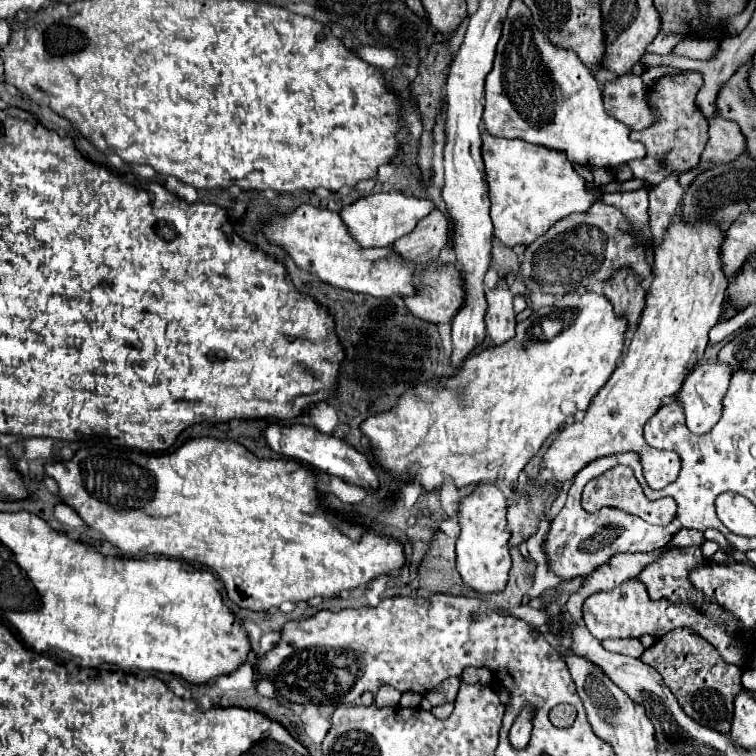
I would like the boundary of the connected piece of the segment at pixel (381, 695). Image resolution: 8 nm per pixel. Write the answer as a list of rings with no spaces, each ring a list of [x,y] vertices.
[[[381,685],[377,695],[375,695],[375,705],[377,707],[399,707],[401,691],[397,691],[391,685]]]

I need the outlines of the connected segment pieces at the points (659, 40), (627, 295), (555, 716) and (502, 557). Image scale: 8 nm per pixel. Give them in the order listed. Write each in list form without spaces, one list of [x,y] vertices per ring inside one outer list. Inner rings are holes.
[[[659,33],[659,35],[653,39],[653,43],[647,47],[647,51],[659,53],[659,55],[671,53],[673,47],[679,43],[679,39],[681,39],[679,35],[663,35],[663,33]]]
[[[615,273],[615,277],[603,285],[603,295],[615,307],[617,317],[625,317],[627,333],[635,331],[645,307],[645,289],[639,277],[633,273]]]
[[[557,705],[551,713],[549,713],[549,719],[555,727],[571,727],[573,721],[575,721],[577,713],[571,705]]]
[[[477,485],[459,501],[461,535],[457,539],[457,571],[467,587],[477,593],[501,593],[507,587],[511,557],[507,531],[507,497],[493,485]]]

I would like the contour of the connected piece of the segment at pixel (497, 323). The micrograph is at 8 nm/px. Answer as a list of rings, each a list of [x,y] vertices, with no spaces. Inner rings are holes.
[[[499,279],[499,285],[487,291],[487,315],[485,325],[491,341],[501,345],[515,335],[515,311],[513,311],[513,293],[509,291],[505,279]]]

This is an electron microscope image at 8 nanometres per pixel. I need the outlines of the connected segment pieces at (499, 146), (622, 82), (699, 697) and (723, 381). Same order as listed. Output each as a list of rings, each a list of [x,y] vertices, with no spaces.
[[[483,131],[483,163],[489,183],[495,237],[507,247],[531,245],[559,219],[573,213],[587,213],[605,191],[633,191],[645,185],[639,179],[629,179],[625,183],[611,181],[601,187],[587,187],[587,181],[573,169],[565,153],[521,139],[497,139],[487,131]]]
[[[623,75],[621,79],[607,81],[603,87],[603,103],[611,117],[623,121],[629,129],[645,129],[655,123],[655,115],[649,109],[647,85],[641,75]]]
[[[673,629],[653,647],[645,649],[641,661],[653,665],[663,675],[663,681],[677,697],[681,709],[699,725],[707,725],[723,735],[729,733],[733,721],[733,701],[741,691],[741,667],[723,661],[719,651],[699,637],[693,629]]]
[[[705,363],[705,365],[695,367],[687,375],[681,391],[675,395],[675,401],[679,401],[683,405],[689,431],[693,431],[695,435],[705,435],[721,419],[721,401],[723,401],[723,397],[727,393],[729,379],[731,379],[731,367],[723,365],[723,363],[715,363],[715,365]]]

